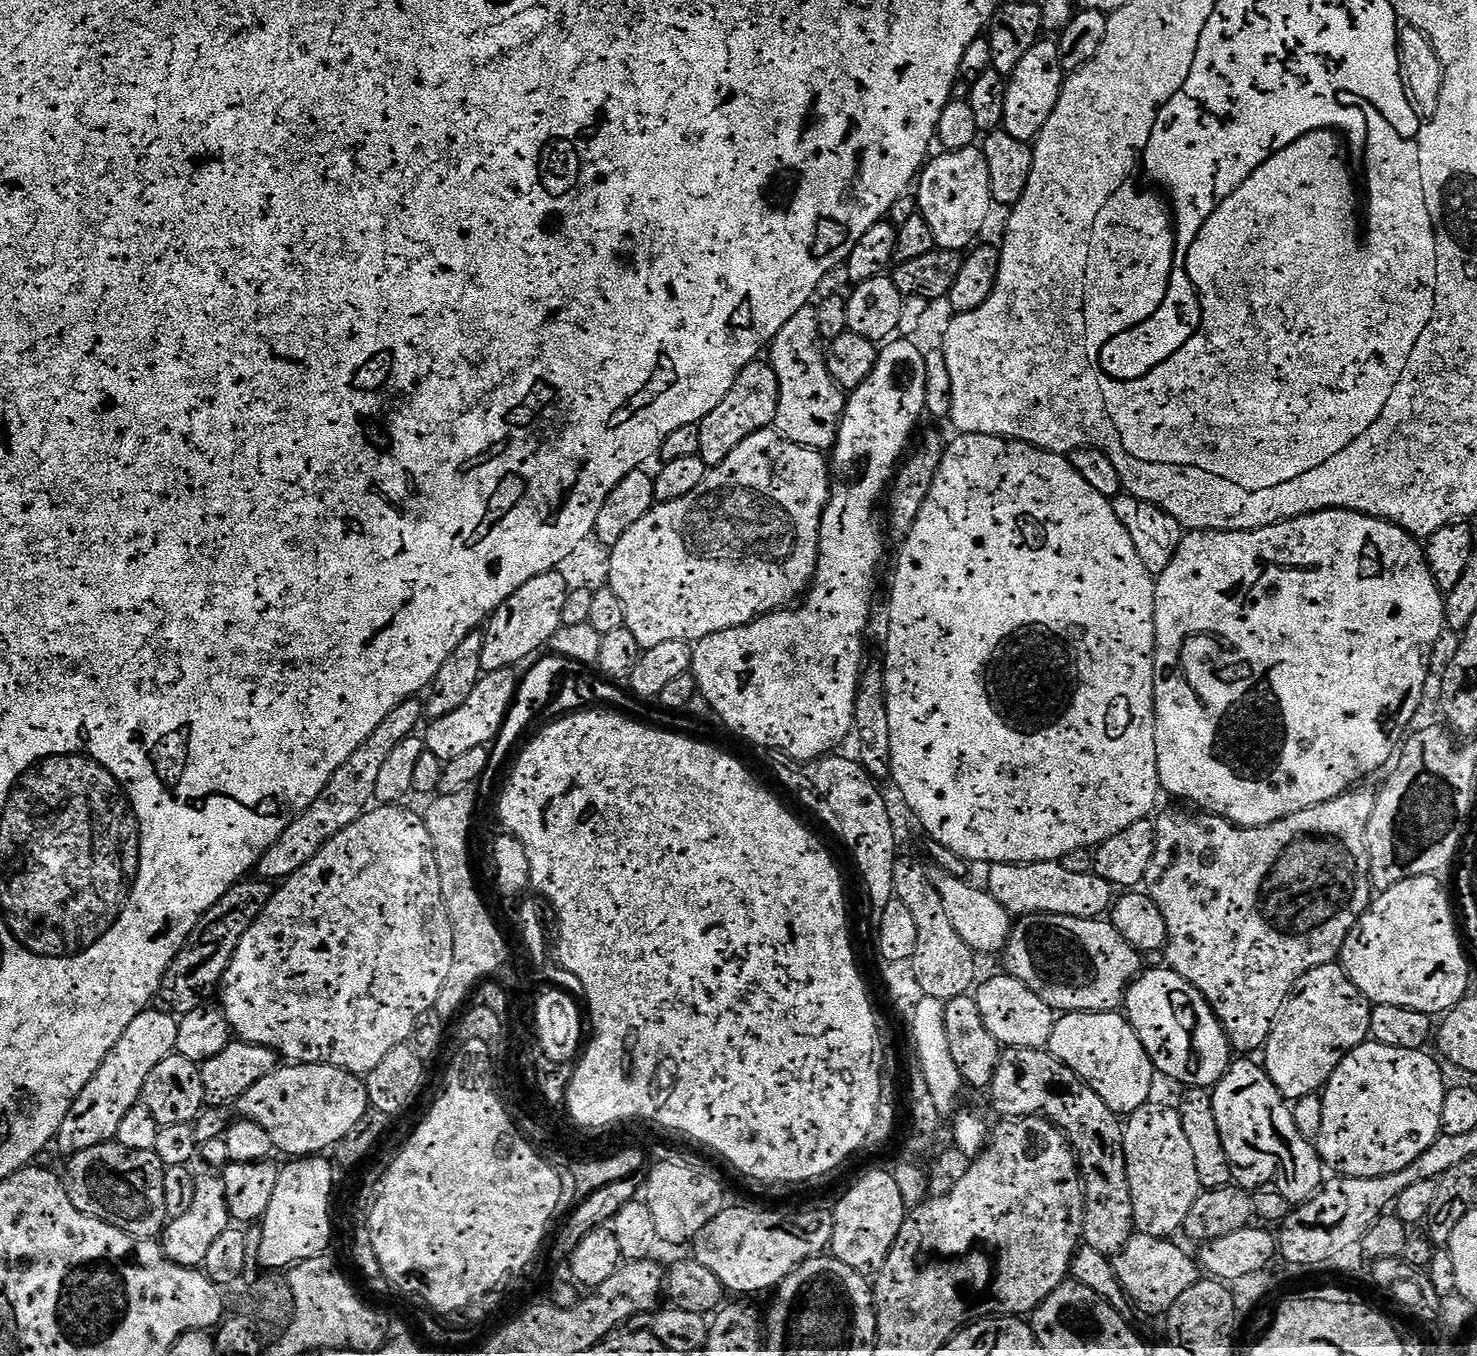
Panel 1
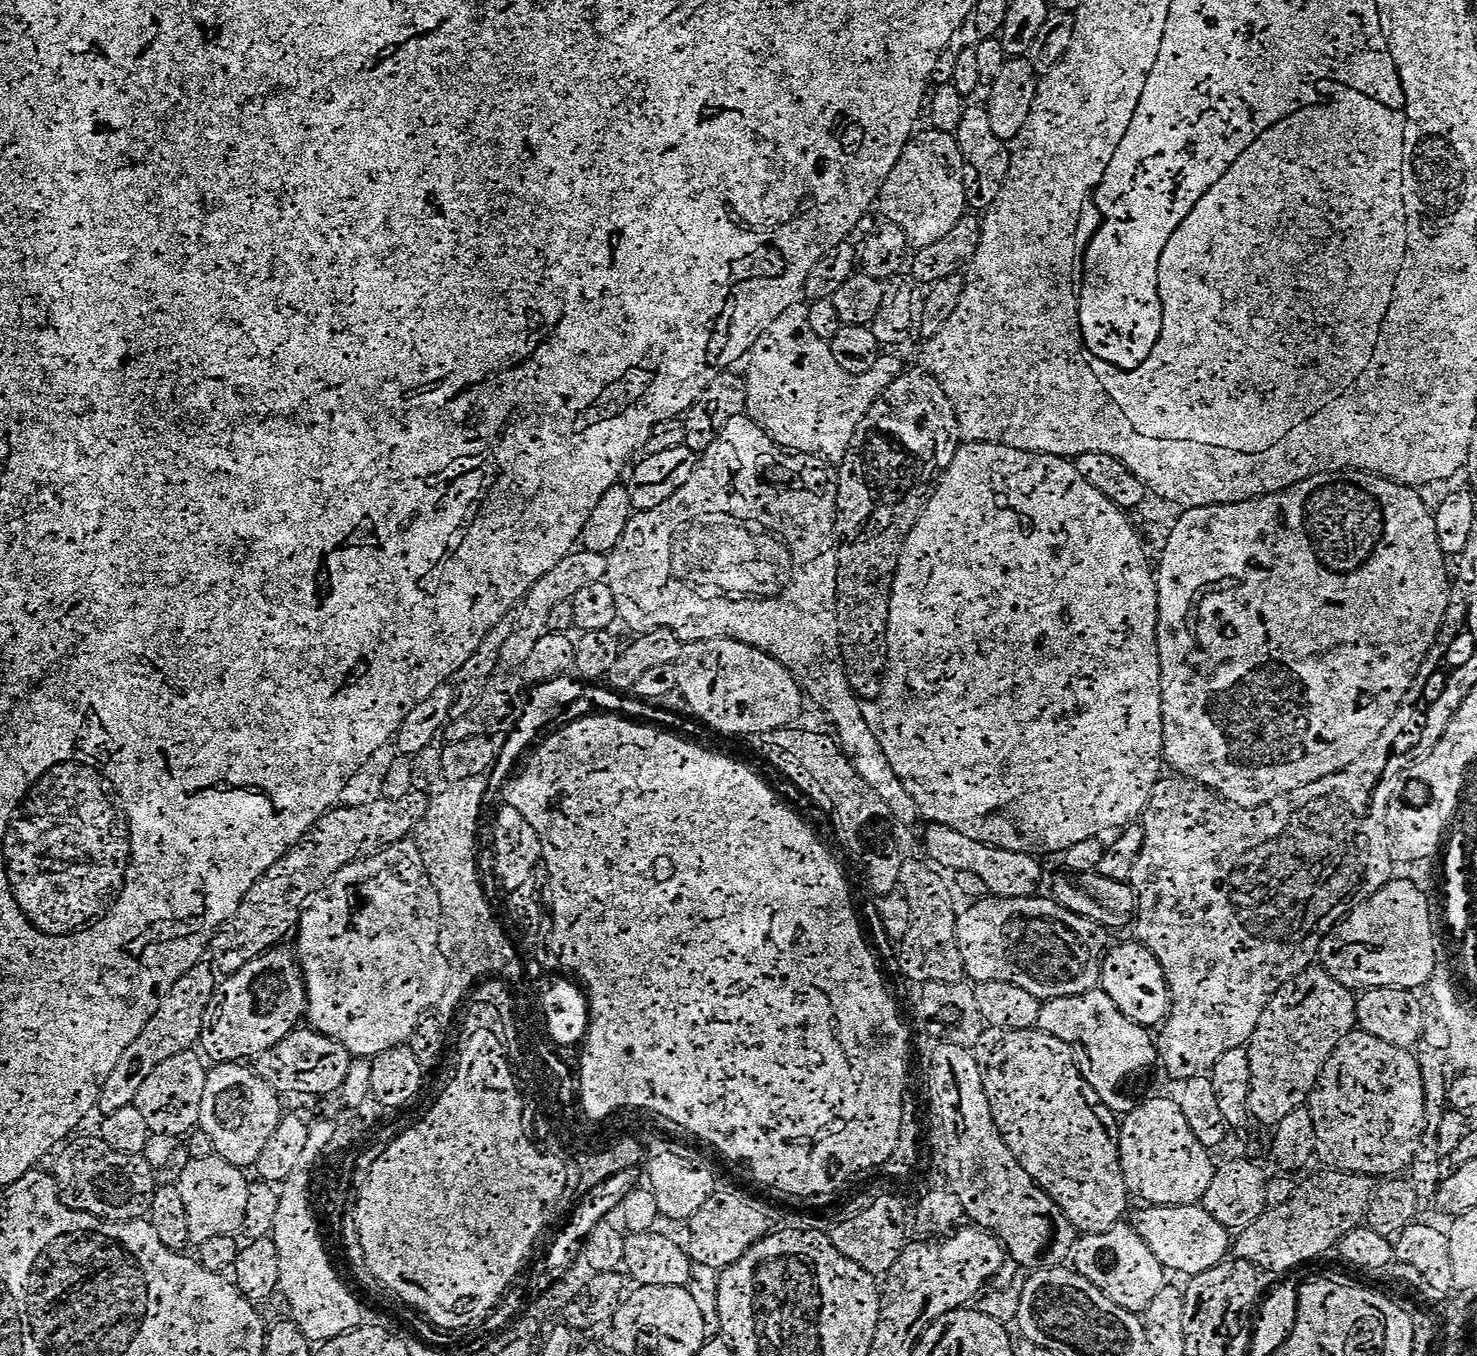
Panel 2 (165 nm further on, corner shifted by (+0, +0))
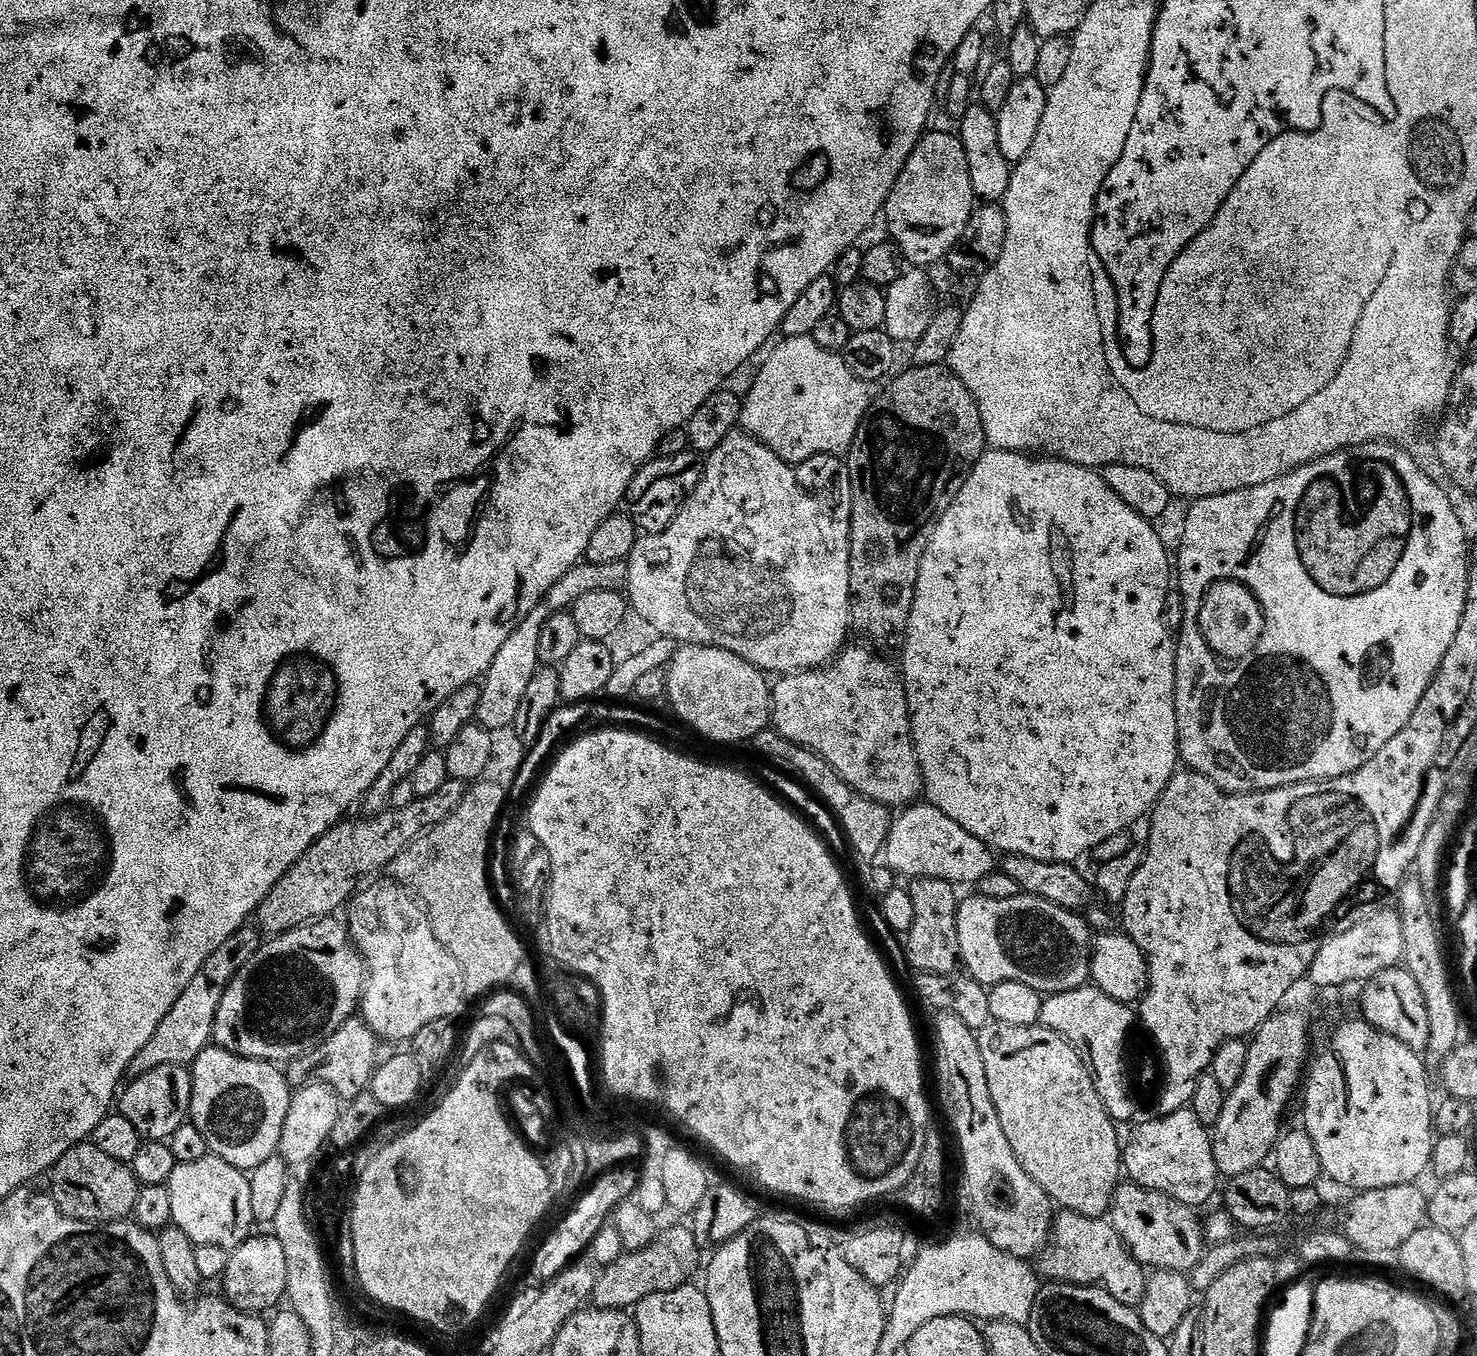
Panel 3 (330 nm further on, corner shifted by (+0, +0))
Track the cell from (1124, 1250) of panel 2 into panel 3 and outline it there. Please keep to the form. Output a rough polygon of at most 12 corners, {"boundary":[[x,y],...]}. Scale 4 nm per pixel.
{"boundary":[[1060,1210],[1041,1277],[1139,1305],[1145,1269],[1107,1219]]}

